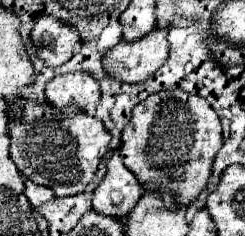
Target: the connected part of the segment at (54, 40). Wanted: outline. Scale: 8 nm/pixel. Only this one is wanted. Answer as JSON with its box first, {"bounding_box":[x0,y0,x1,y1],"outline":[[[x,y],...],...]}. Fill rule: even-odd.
{"bounding_box":[31,16,79,68],"outline":[[[41,16],[31,30],[31,42],[37,58],[45,66],[57,68],[73,56],[73,50],[79,44],[79,34],[73,26],[57,18]]]}

